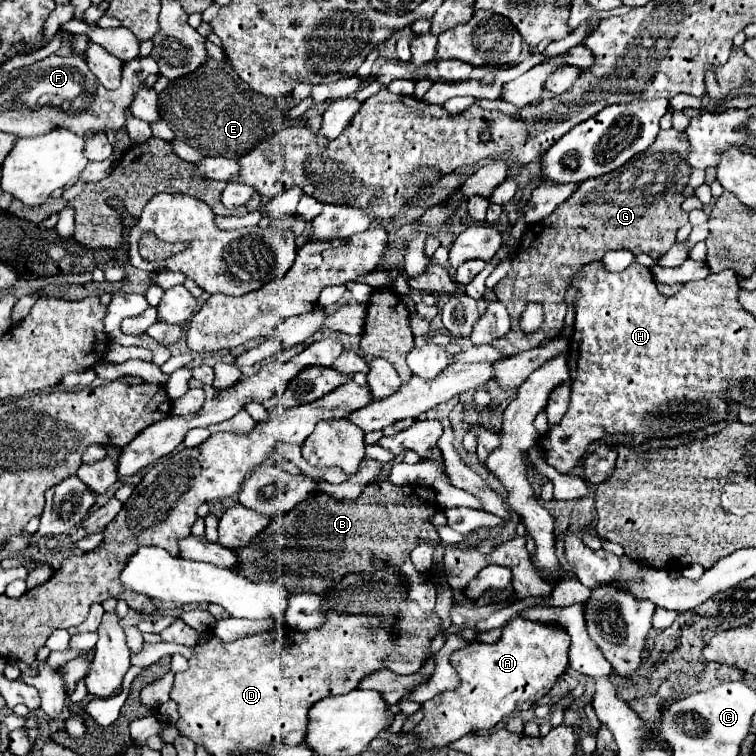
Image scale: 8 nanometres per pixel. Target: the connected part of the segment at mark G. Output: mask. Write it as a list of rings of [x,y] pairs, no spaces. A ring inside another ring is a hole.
[[[660,131],[648,151],[642,151],[636,159],[630,159],[616,171],[586,179],[554,213],[540,223],[528,225],[516,247],[510,277],[506,275],[494,287],[496,297],[506,305],[512,319],[510,331],[490,343],[494,349],[502,355],[514,355],[554,337],[564,327],[568,277],[584,263],[600,261],[612,249],[630,249],[636,255],[648,253],[654,259],[660,259],[674,245],[676,231],[688,223],[688,213],[680,207],[684,201],[680,193],[688,185],[690,173],[684,159],[686,149],[688,141],[682,139],[682,133],[666,135],[666,131]],[[528,301],[544,305],[544,323],[540,331],[524,335],[518,327],[518,319]]]

